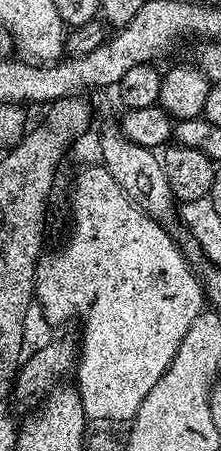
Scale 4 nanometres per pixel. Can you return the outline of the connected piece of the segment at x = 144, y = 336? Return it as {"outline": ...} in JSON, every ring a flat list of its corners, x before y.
{"outline":[[104,165,85,167,73,187,73,228,65,248,54,259,42,258,37,265,35,303,51,325,74,318,82,323,75,386,88,420,132,422,143,399,169,368,195,317,203,309,200,278,189,268,183,252,169,236,170,228,152,219,132,203,127,193,107,173]]}

